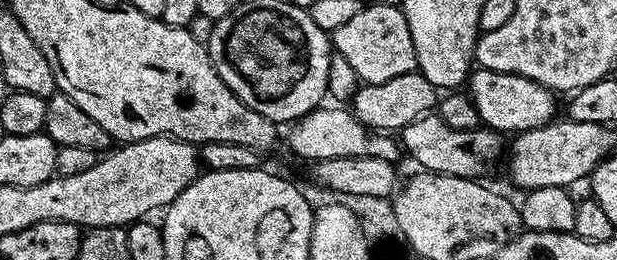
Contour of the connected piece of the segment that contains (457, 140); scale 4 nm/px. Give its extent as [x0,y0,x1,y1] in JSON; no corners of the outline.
[398,111,505,177]

